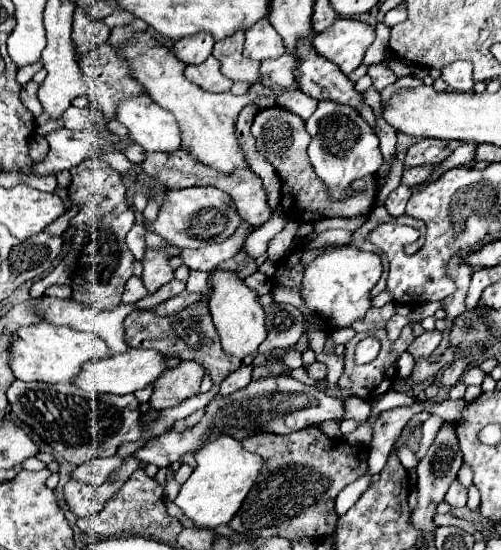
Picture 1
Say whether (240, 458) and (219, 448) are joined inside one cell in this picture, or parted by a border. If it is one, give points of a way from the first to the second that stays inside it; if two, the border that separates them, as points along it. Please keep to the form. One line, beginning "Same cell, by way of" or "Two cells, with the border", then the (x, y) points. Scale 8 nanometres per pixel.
Same cell, by way of (229, 453)

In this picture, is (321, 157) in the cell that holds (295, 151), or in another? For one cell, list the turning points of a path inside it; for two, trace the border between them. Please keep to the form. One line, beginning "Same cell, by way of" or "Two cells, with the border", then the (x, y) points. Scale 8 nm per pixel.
Two cells, with the border (305, 120), (306, 131), (311, 137), (307, 154), (314, 166), (316, 175), (324, 183), (330, 196)

